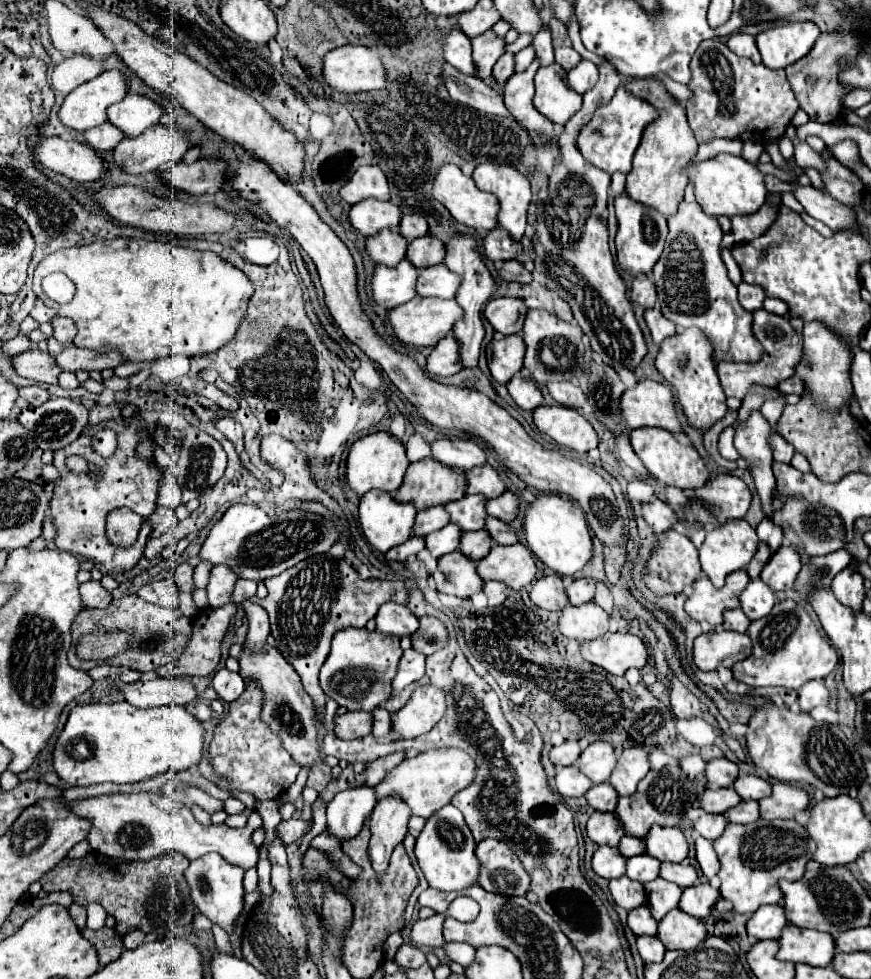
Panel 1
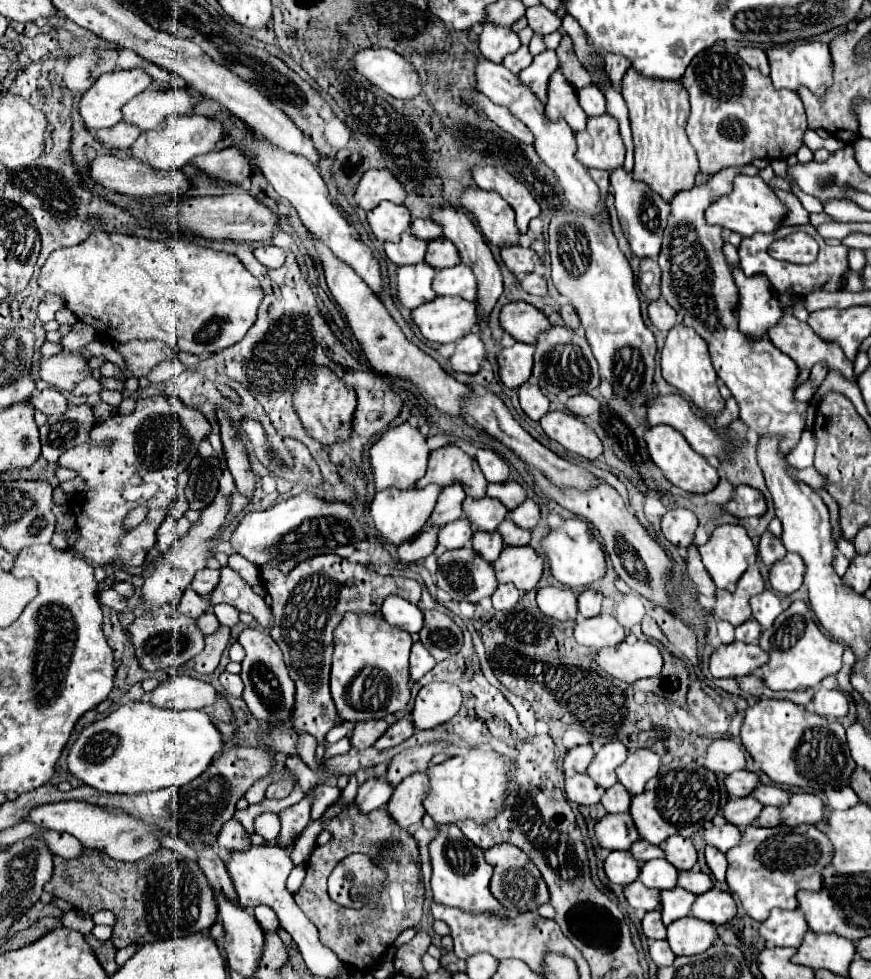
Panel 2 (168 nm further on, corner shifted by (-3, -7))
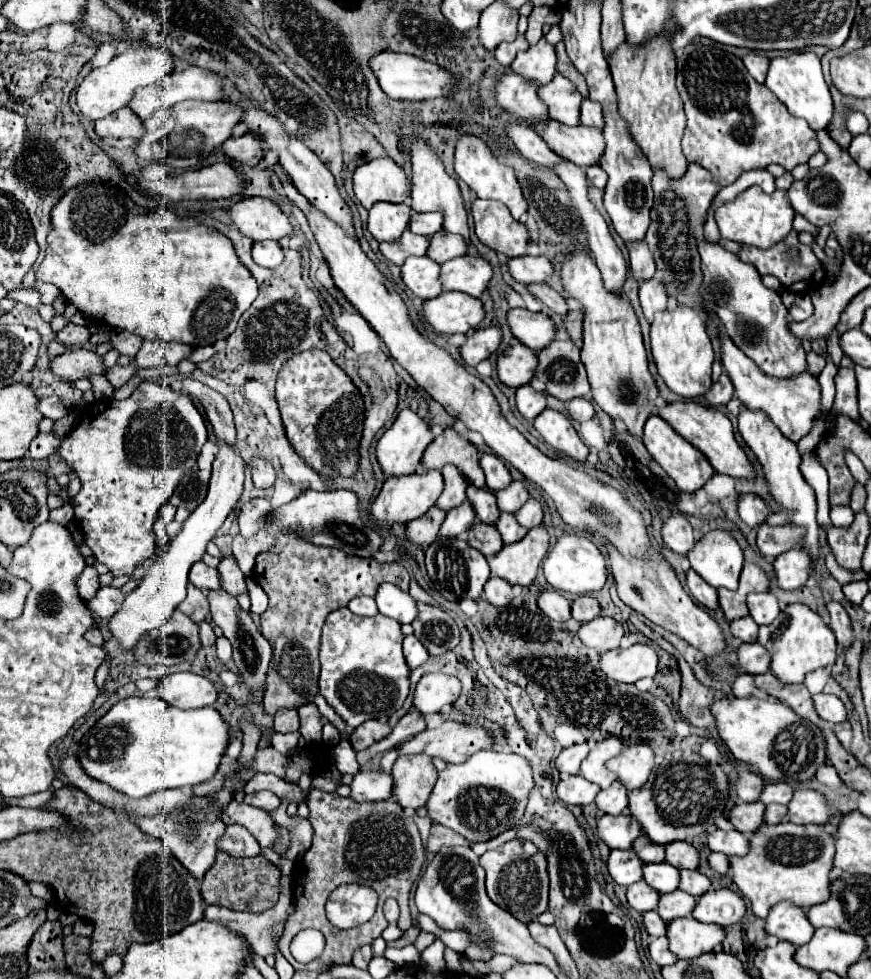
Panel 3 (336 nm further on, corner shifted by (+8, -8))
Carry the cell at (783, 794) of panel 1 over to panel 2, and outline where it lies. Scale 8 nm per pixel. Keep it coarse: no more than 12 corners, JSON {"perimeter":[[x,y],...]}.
{"perimeter":[[793,794],[781,808],[783,824],[817,824],[823,800],[817,794]]}

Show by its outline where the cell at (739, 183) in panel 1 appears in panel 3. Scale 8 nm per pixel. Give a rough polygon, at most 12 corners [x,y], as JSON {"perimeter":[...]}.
{"perimeter":[[786,191],[714,209],[722,239],[768,249],[792,231]]}

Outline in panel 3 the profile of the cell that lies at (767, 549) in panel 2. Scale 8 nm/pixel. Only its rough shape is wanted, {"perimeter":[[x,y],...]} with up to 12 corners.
{"perimeter":[[758,527],[758,549],[778,557],[804,535],[800,527]]}

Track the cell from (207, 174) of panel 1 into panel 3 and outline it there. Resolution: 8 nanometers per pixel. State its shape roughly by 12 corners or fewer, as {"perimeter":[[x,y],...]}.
{"perimeter":[[254,133],[230,137],[222,153],[254,167],[260,161],[260,137]]}

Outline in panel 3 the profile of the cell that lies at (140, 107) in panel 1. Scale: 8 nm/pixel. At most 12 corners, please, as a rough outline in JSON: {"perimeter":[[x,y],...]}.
{"perimeter":[[190,67],[136,89],[128,107],[142,121],[188,99],[218,101],[216,73]]}

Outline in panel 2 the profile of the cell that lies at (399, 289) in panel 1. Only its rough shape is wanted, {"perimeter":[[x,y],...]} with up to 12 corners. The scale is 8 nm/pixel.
{"perimeter":[[427,262],[397,270],[397,298],[407,308],[431,302],[437,270]]}

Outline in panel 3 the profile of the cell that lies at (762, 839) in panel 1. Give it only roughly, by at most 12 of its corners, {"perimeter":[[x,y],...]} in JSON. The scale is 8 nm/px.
{"perimeter":[[762,825],[730,877],[756,917],[828,899],[822,825]]}

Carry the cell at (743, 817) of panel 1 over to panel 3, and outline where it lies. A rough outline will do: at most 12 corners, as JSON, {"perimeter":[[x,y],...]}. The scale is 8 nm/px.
{"perimeter":[[766,805],[764,823],[776,825],[786,819],[786,805]]}

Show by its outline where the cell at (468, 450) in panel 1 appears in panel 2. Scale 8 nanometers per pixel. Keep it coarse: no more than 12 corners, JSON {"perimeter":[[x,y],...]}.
{"perimeter":[[479,448],[475,460],[489,482],[511,478],[509,464],[489,448]]}

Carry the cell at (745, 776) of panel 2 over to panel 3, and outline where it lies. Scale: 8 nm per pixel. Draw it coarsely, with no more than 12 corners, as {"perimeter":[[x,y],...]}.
{"perimeter":[[742,771],[734,783],[736,795],[758,801],[764,781],[760,775]]}

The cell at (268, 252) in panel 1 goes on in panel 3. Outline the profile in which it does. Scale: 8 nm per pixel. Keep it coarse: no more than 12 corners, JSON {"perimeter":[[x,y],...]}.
{"perimeter":[[258,241],[252,259],[260,267],[276,267],[284,253],[278,241]]}

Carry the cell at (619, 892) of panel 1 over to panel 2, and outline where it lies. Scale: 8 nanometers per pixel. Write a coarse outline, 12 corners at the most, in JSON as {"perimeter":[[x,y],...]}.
{"perimeter":[[633,882],[625,888],[631,908],[657,910],[659,890]]}

